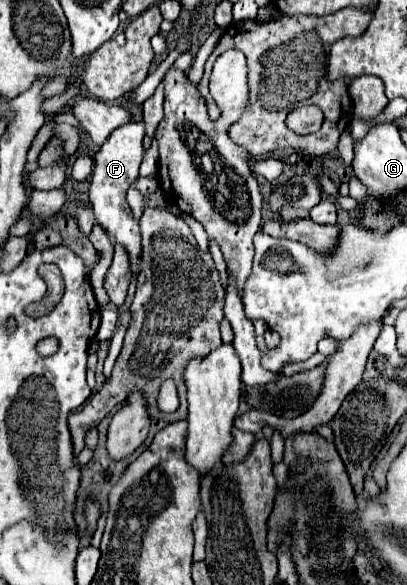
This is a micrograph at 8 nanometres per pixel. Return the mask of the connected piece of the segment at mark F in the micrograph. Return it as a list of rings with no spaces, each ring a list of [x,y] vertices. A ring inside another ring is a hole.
[[[129,122],[121,128],[117,128],[95,154],[95,168],[93,168],[91,186],[89,186],[89,202],[91,202],[91,206],[95,206],[95,220],[107,230],[107,234],[113,242],[121,242],[125,248],[129,248],[131,272],[139,270],[141,232],[139,232],[139,222],[133,220],[125,194],[139,176],[139,166],[141,166],[141,158],[143,158],[143,136],[145,136],[143,122]]]

